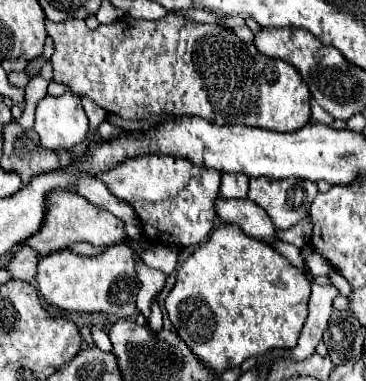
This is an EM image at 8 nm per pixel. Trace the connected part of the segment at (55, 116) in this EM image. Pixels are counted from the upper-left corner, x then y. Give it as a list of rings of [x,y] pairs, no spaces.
[[[66,92],[62,96],[44,96],[36,106],[34,130],[48,150],[66,148],[84,142],[88,136],[88,118],[80,98]]]

